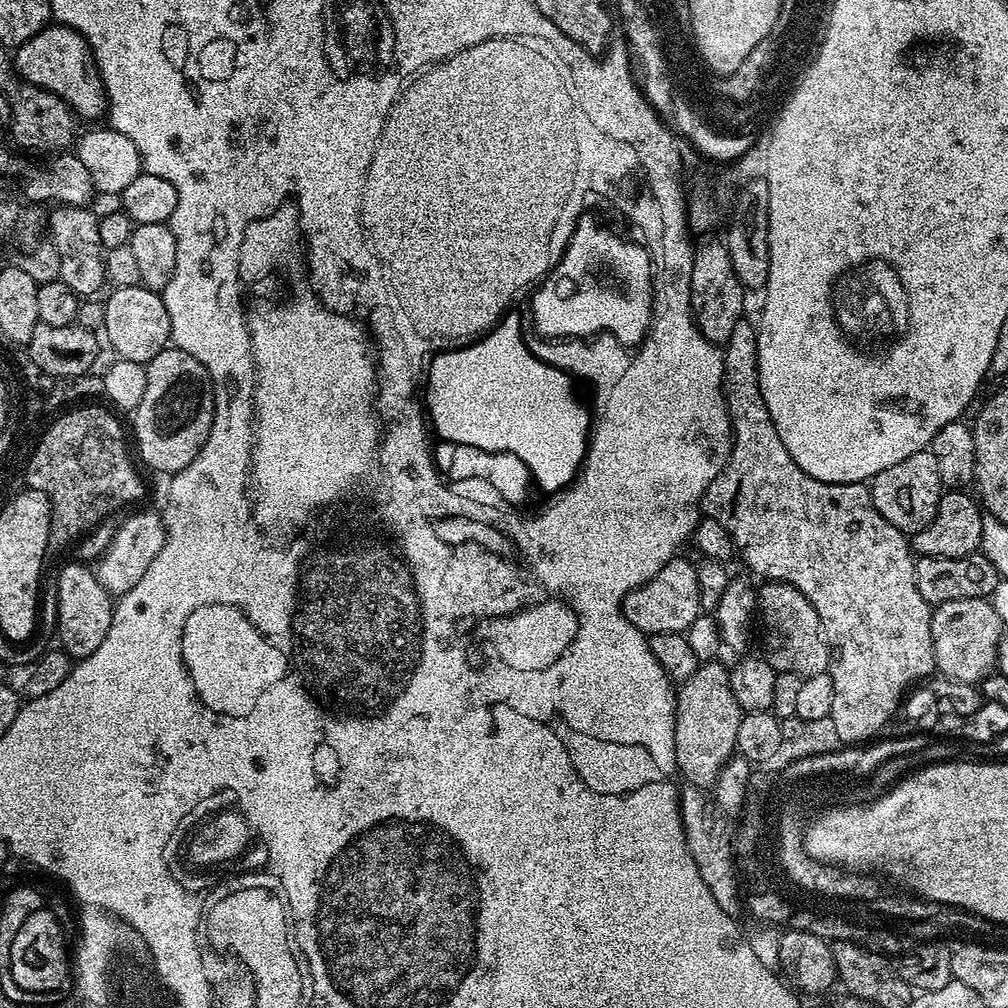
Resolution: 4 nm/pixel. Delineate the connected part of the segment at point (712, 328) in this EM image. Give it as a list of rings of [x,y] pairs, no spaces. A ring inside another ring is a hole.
[[[712,240],[709,244],[699,245],[694,254],[692,267],[692,321],[705,338],[717,346],[727,344],[734,326],[745,315],[744,295],[746,289],[740,283],[738,274],[734,274],[734,266],[730,266],[730,254],[727,243]]]

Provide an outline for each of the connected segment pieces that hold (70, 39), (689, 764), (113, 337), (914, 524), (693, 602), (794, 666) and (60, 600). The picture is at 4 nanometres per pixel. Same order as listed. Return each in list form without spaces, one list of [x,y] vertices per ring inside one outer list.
[[[53,23],[15,49],[14,63],[21,80],[50,90],[62,98],[81,121],[96,120],[99,116],[101,119],[105,115],[104,80],[96,68],[92,47],[85,42],[80,32]]]
[[[704,662],[696,669],[696,673],[679,685],[676,693],[676,721],[674,722],[674,754],[679,775],[688,779],[693,788],[711,789],[716,783],[722,766],[734,755],[738,726],[742,717],[742,709],[738,698],[734,698],[734,690],[730,686],[729,669],[723,668],[720,662]]]
[[[112,288],[104,300],[106,322],[103,335],[108,335],[108,344],[122,360],[147,365],[163,348],[169,347],[172,338],[170,314],[166,314],[164,297],[149,288]]]
[[[930,450],[910,454],[910,458],[898,462],[898,466],[890,466],[890,470],[882,470],[872,477],[870,487],[878,514],[882,514],[882,518],[886,518],[890,526],[905,534],[921,532],[926,526],[930,526],[940,505],[942,485],[939,463]]]
[[[683,555],[672,557],[650,582],[627,592],[622,601],[624,617],[634,625],[639,632],[648,636],[654,634],[670,634],[671,632],[687,633],[690,622],[702,615],[700,599],[698,598],[697,565],[683,560]]]
[[[764,582],[758,588],[758,620],[764,623],[763,659],[776,672],[813,676],[828,672],[831,653],[818,610],[794,586],[779,582]]]
[[[68,564],[60,572],[56,580],[56,632],[60,635],[59,647],[72,657],[73,661],[83,662],[100,651],[102,642],[108,637],[112,621],[113,597],[101,586],[95,571],[84,564]]]

